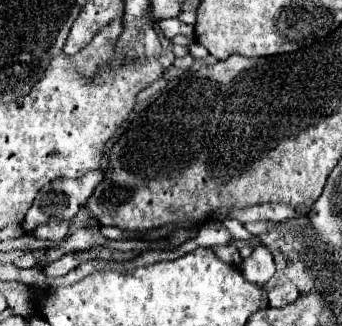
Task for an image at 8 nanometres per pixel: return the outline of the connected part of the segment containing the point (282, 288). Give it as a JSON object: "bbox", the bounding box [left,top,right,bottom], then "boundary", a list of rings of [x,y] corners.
{"bbox":[268,282,300,308],"boundary":[[[280,282],[268,292],[268,304],[274,308],[282,308],[286,304],[292,304],[300,296],[298,288],[292,282]]]}

